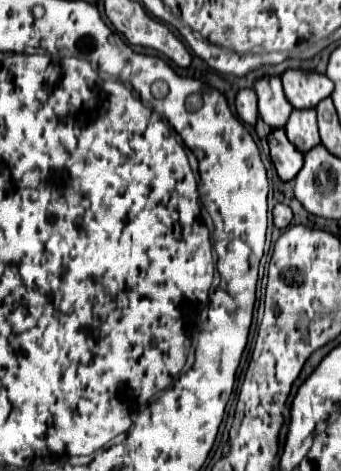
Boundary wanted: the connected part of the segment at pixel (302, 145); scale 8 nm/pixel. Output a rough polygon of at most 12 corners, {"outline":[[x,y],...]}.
{"outline":[[292,109],[284,131],[298,151],[320,143],[316,109]]}

